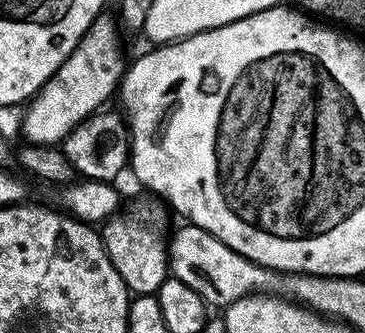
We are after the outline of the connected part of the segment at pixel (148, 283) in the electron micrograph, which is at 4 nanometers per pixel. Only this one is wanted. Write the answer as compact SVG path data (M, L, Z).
M147 199L151 200L135 200L128 208L126 205L101 228L103 245L109 254L109 262L117 266L117 274L121 274L121 282L125 282L128 293L135 296L156 295L161 282L165 282L169 275L165 247L168 209L158 199Z

